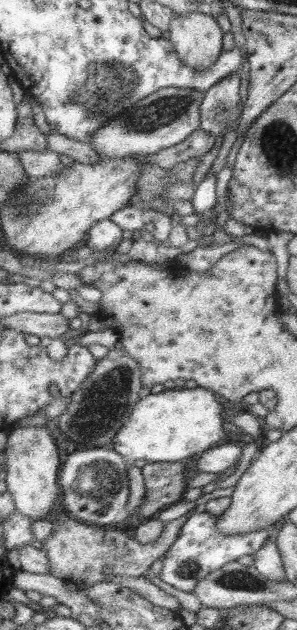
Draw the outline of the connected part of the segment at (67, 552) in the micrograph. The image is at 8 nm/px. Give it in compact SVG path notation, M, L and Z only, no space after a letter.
M195 508L190 510L186 514L180 516L177 519L171 520L164 524L163 532L161 536L157 538L155 542L149 544L141 544L132 534L126 530L117 531L115 528L96 526L95 524L87 524L71 517L67 512L60 509L56 511L56 518L52 521L53 530L51 536L46 540L43 540L43 550L46 552L46 558L48 559L48 566L50 567L50 575L55 578L60 578L61 581L69 584L75 584L77 588L89 588L97 582L107 581L107 578L111 576L144 576L147 571L151 569L151 566L172 546L177 539L178 534L185 524L185 521L189 518L189 515L195 510L201 508Z

